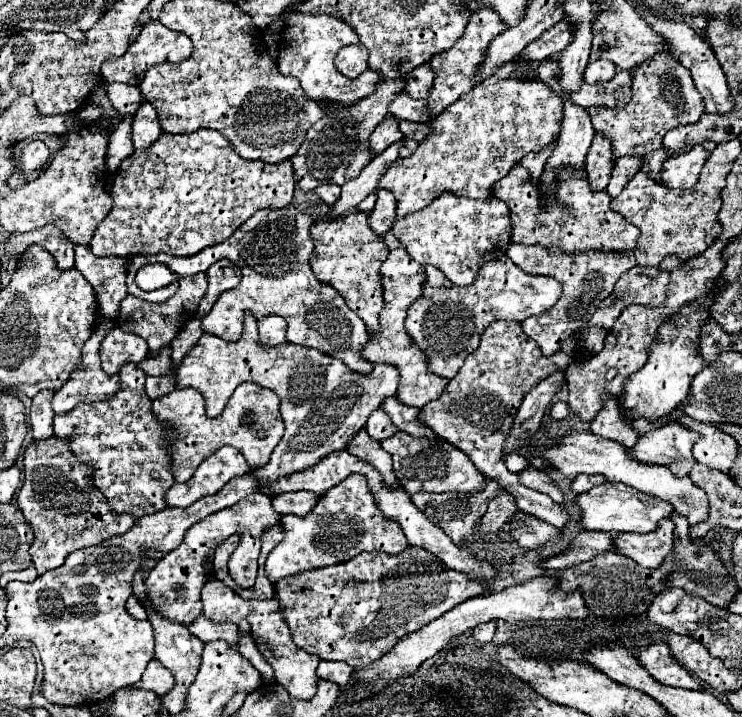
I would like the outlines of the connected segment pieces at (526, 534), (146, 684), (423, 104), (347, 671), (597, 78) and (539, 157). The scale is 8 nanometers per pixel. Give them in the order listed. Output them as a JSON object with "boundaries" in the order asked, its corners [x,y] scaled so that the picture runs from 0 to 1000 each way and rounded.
{"boundaries":[[[[705,714],[686,725],[683,736],[689,750],[697,753],[705,764],[726,764],[740,753],[753,753],[753,739],[748,734]]],[[[204,921],[198,926],[198,934],[193,940],[193,946],[187,948],[187,954],[179,954],[177,960],[187,960],[187,962],[204,962],[212,971],[222,971],[236,954],[233,937],[220,932],[220,926],[214,926],[214,921]]],[[[540,128],[524,148],[524,156],[540,167],[554,167],[554,170],[573,170],[575,173],[575,139],[557,139],[546,128]]],[[[433,921],[430,932],[427,932],[427,943],[430,946],[446,948],[446,951],[457,954],[460,960],[468,957],[473,940],[476,940],[476,932],[470,926],[465,926],[465,923],[441,923],[441,921]]],[[[799,84],[788,95],[788,114],[791,117],[810,117],[815,112],[823,112],[829,106],[829,89],[821,84]]],[[[748,195],[743,198],[743,204],[732,206],[732,209],[726,209],[726,212],[716,212],[716,215],[705,218],[705,223],[699,226],[699,229],[705,229],[705,232],[716,240],[716,251],[718,251],[718,254],[726,251],[726,245],[729,245],[735,229],[737,229],[737,220],[743,218],[743,206],[748,206]]]]}

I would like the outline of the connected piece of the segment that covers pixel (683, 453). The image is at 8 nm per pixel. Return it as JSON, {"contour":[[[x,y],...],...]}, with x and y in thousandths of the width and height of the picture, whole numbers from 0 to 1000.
{"contour":[[[912,589],[883,597],[861,611],[853,625],[845,625],[845,633],[864,647],[888,647],[902,653],[910,664],[929,664],[937,642],[931,636],[934,619],[942,614],[942,605],[920,597]]]}

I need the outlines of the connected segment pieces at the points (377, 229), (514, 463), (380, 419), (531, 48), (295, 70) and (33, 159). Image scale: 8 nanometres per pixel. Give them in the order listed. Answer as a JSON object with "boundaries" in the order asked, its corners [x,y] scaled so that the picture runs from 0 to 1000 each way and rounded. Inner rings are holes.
{"boundaries":[[[[522,265],[508,268],[508,285],[497,298],[497,315],[505,326],[519,329],[519,324],[530,318],[532,287],[535,287],[535,279],[527,268],[522,268]]],[[[681,633],[681,647],[683,647],[683,653],[689,656],[689,658],[694,658],[694,661],[699,661],[699,658],[705,658],[708,653],[710,653],[710,647],[713,647],[713,642],[708,642],[705,636],[699,636],[699,633]]],[[[511,569],[511,572],[505,572],[500,580],[497,580],[497,586],[495,586],[495,591],[492,591],[492,600],[497,603],[497,608],[500,611],[505,611],[505,614],[519,614],[519,611],[527,611],[532,603],[535,603],[535,597],[527,591],[527,583]]],[[[756,28],[753,33],[732,45],[724,56],[718,56],[705,70],[705,75],[713,84],[737,84],[737,78],[756,73],[759,67],[764,67],[764,61],[770,61],[770,33],[764,33],[764,28]]],[[[389,17],[389,31],[379,42],[376,61],[376,84],[373,95],[381,106],[398,106],[406,114],[406,123],[411,131],[435,145],[476,145],[492,134],[497,134],[505,126],[505,117],[511,114],[508,100],[492,100],[484,109],[468,109],[454,100],[449,84],[462,64],[484,59],[481,47],[472,36],[465,36],[462,28],[454,28],[449,22],[422,22],[422,20],[403,20]]],[[[39,198],[34,206],[31,206],[31,218],[26,223],[26,229],[31,229],[31,237],[34,240],[44,240],[50,234],[58,234],[61,226],[66,220],[66,209],[58,198]]]]}

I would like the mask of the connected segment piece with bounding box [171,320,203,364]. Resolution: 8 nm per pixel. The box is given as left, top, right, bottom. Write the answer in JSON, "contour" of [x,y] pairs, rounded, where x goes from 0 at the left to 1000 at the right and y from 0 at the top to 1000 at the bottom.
{"contour":[[[257,446],[257,449],[252,452],[252,457],[244,460],[244,463],[236,469],[236,474],[230,477],[230,488],[233,488],[233,497],[230,497],[230,499],[233,499],[236,508],[241,508],[241,502],[255,491],[255,485],[265,480],[265,474],[271,471],[271,466],[274,466],[271,449],[268,449],[268,446]]]}

